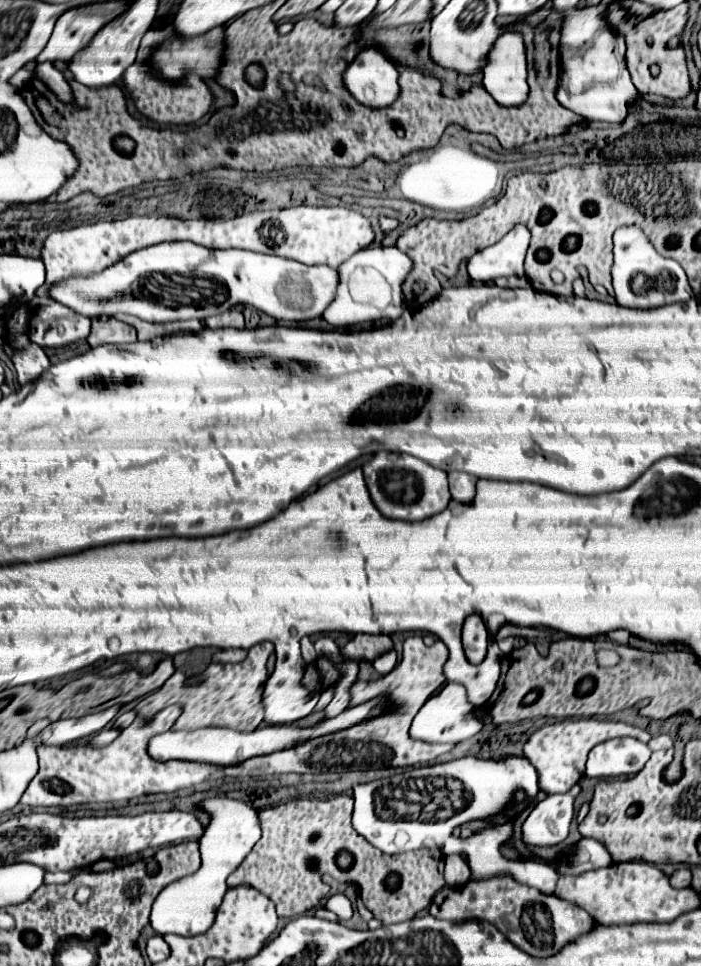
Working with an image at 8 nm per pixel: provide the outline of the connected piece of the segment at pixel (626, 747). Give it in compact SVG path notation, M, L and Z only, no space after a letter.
M611 739L591 749L585 775L597 779L635 775L645 767L649 757L649 747L637 739Z

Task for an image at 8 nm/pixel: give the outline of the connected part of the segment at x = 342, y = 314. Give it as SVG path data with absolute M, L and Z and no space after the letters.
M377 246L357 252L338 267L337 297L329 305L331 309L325 309L323 319L333 327L347 327L382 318L390 321L398 319L405 310L401 285L411 269L413 261L409 261L409 257L396 246Z

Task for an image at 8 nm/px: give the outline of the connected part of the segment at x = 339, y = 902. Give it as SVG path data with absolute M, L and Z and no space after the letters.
M333 895L327 899L327 905L325 905L329 911L333 911L339 921L349 921L351 915L353 915L353 909L351 909L351 901L345 897L345 895Z

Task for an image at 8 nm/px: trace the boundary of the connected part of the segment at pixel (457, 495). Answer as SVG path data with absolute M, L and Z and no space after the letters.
M449 473L449 489L455 501L469 503L477 493L477 477L467 473Z

